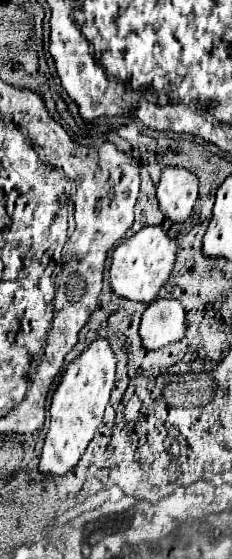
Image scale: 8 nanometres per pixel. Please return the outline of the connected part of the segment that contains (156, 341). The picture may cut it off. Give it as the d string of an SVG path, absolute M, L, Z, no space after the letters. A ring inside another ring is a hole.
M155 299L141 315L139 335L145 349L161 349L185 337L185 309L175 299Z

